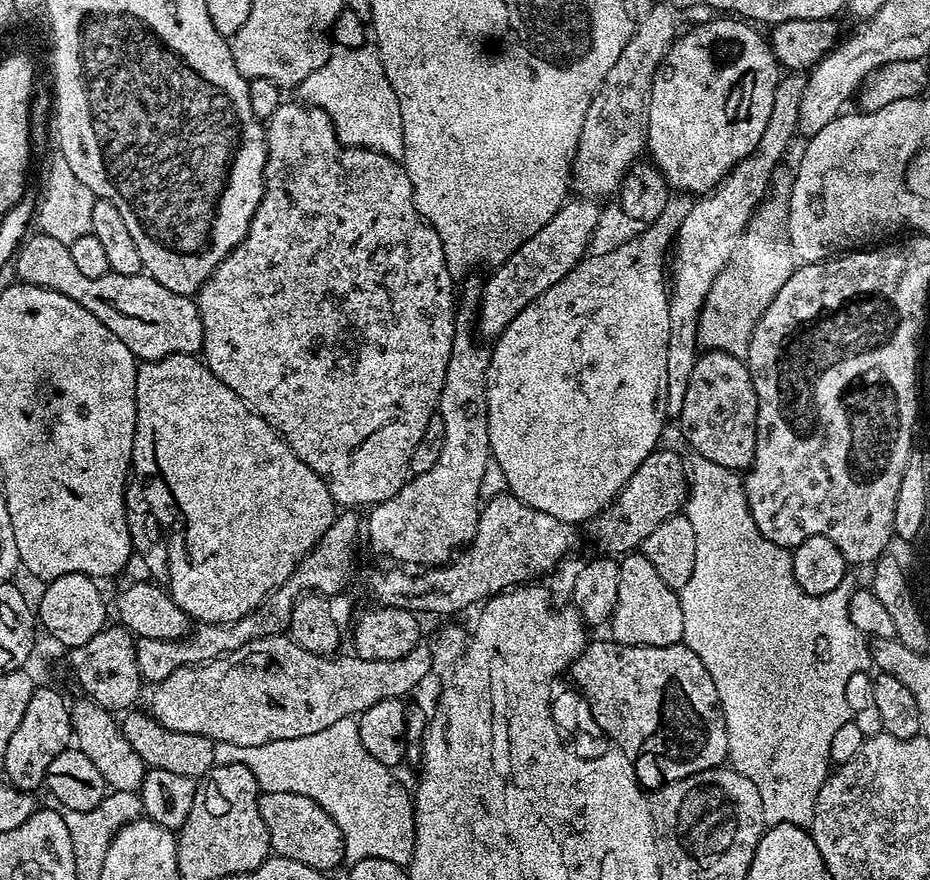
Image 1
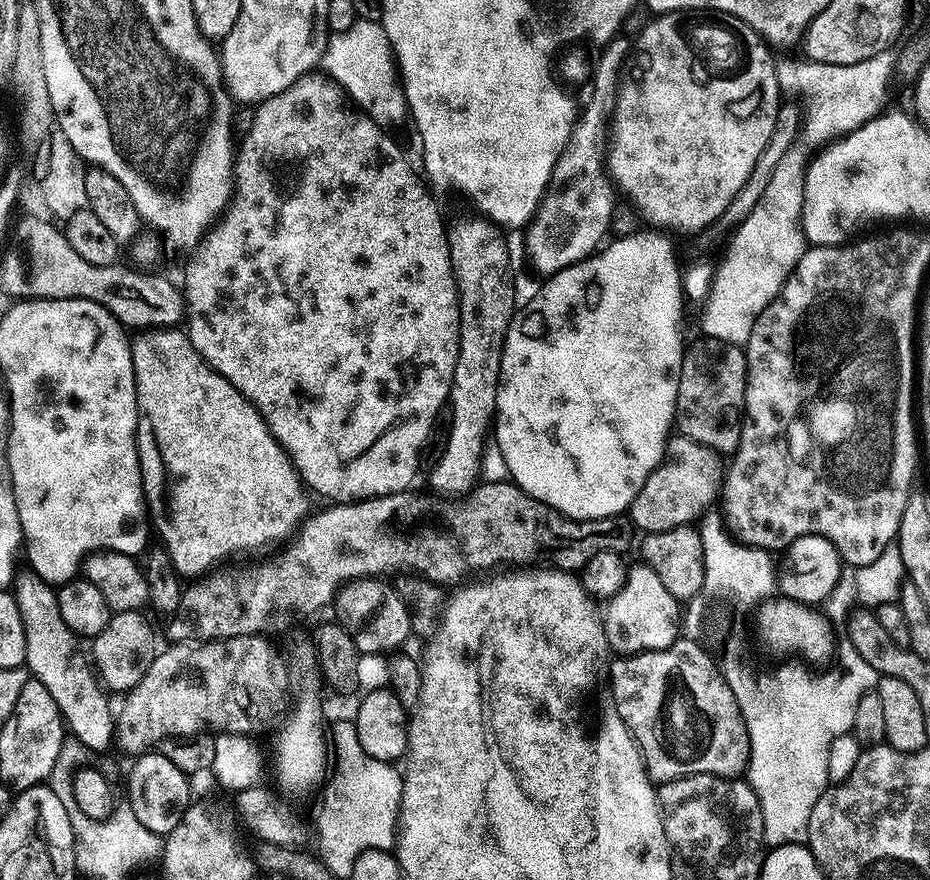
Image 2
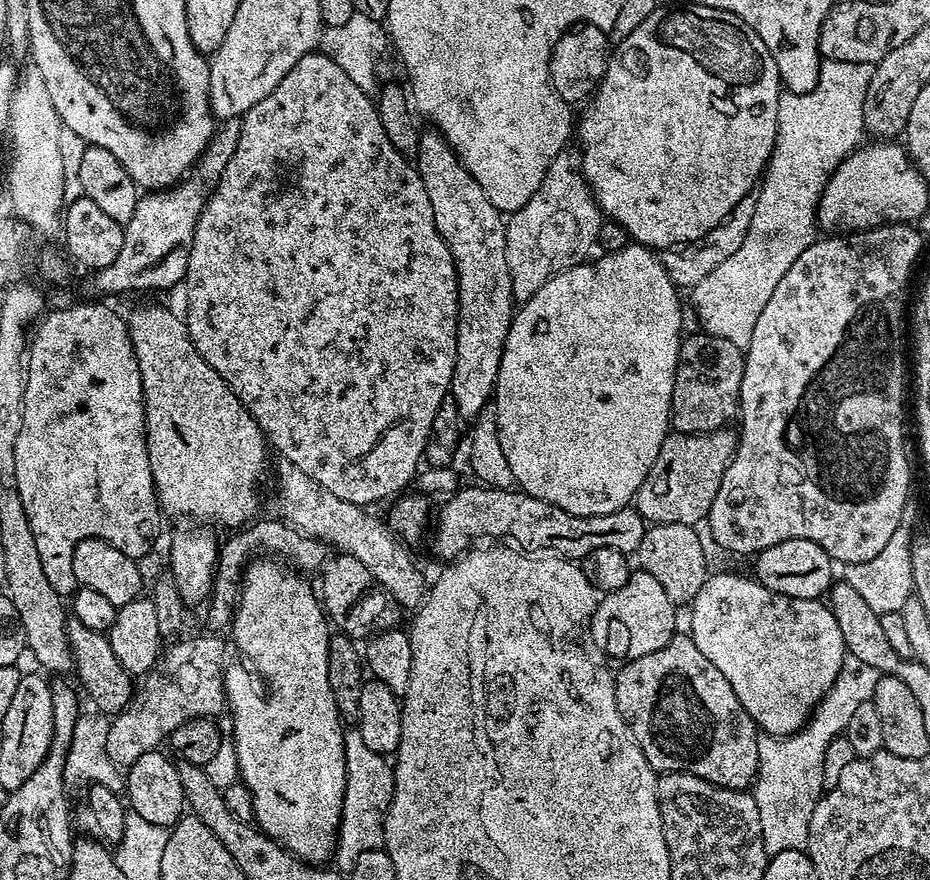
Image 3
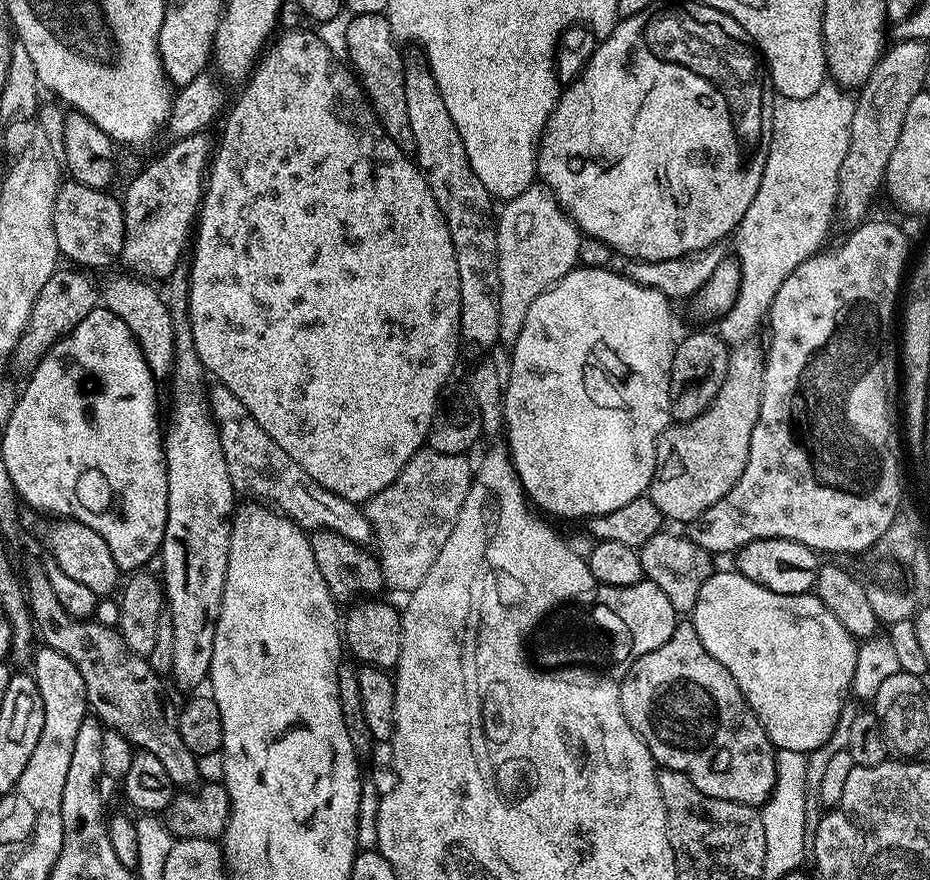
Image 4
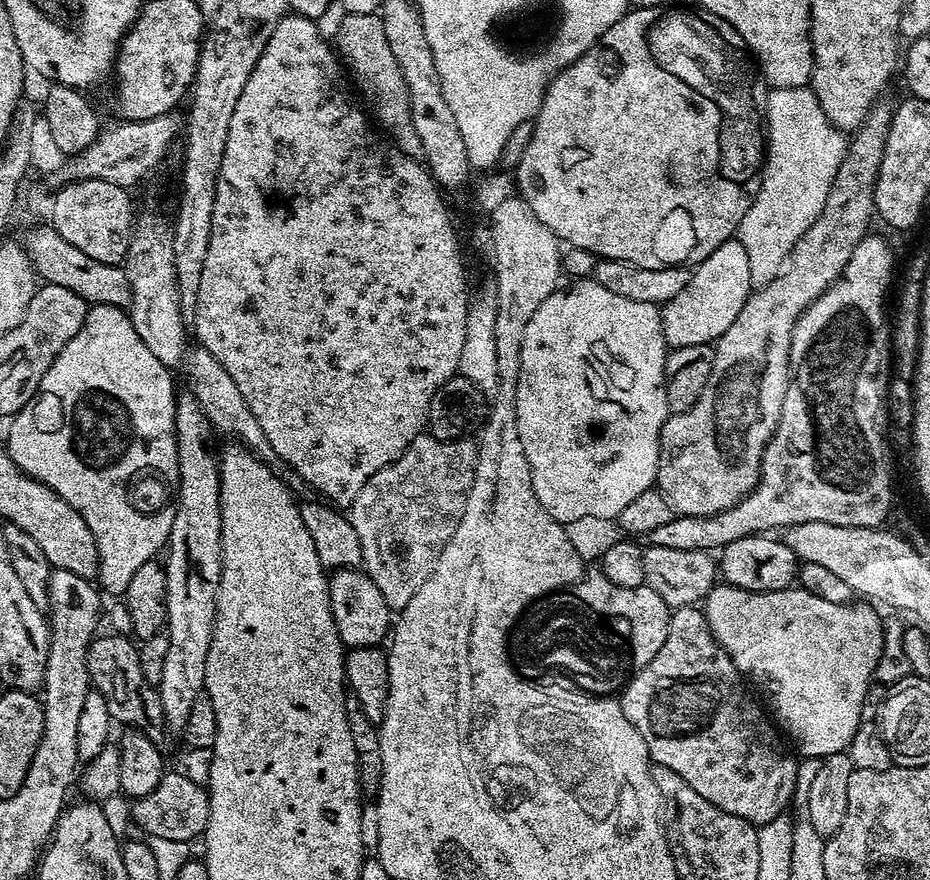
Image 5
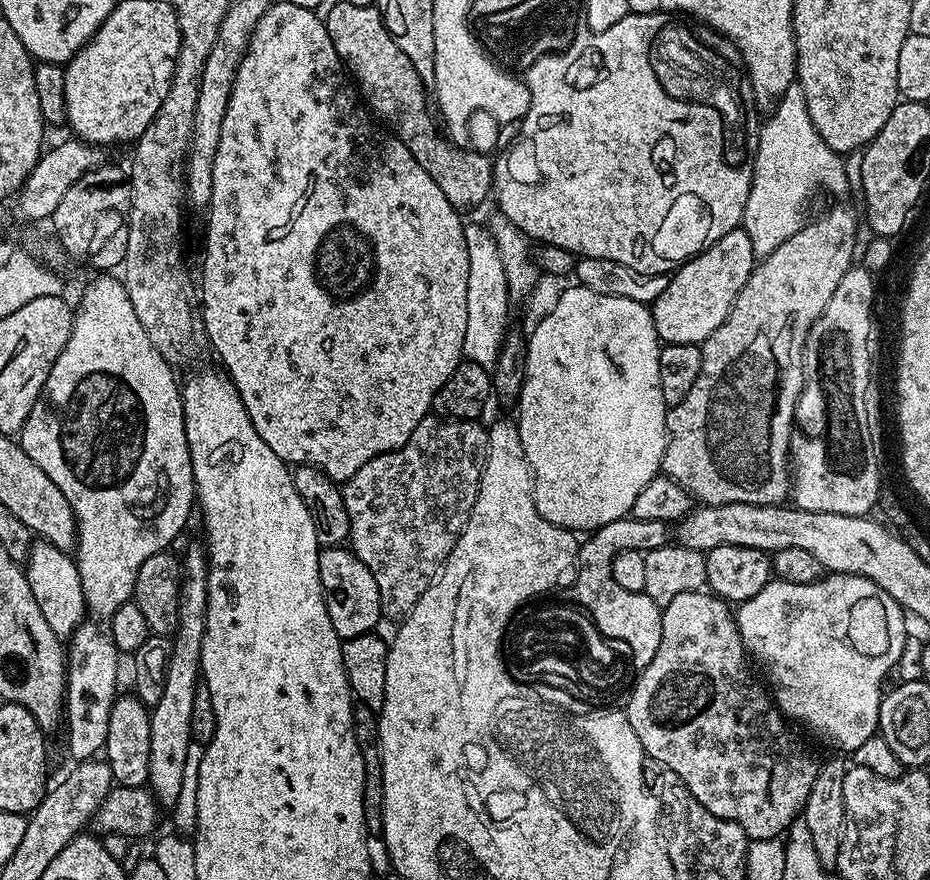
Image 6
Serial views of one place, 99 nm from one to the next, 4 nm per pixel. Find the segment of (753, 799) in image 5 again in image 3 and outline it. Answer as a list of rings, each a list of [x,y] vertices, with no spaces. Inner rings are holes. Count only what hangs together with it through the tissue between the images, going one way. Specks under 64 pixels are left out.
[[[677,634],[662,650],[627,661],[615,674],[622,718],[658,774],[689,772],[720,788],[747,789],[758,770],[756,723],[746,714],[722,670],[694,646],[691,635]]]

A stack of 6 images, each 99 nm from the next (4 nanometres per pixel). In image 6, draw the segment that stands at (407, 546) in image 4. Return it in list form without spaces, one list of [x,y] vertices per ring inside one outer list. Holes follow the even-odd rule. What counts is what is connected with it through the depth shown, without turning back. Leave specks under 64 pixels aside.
[[[429,414],[418,422],[414,434],[397,452],[370,458],[354,478],[343,481],[346,514],[350,518],[348,540],[356,557],[374,574],[378,582],[380,610],[385,617],[399,621],[422,598],[422,594],[440,575],[454,550],[474,502],[486,462],[487,427],[474,420],[441,420]]]

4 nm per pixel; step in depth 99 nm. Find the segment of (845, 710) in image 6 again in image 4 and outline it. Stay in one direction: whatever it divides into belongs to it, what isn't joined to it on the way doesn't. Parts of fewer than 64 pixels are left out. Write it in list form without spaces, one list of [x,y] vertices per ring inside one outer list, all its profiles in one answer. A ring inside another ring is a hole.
[[[716,570],[706,578],[702,590],[698,590],[698,603],[692,607],[690,623],[698,630],[702,646],[706,646],[709,654],[718,658],[718,662],[730,670],[734,682],[738,682],[773,748],[807,754],[831,741],[828,739],[835,734],[836,723],[844,712],[844,699],[852,692],[858,641],[815,594],[774,594],[774,590],[750,582],[741,572]]]

